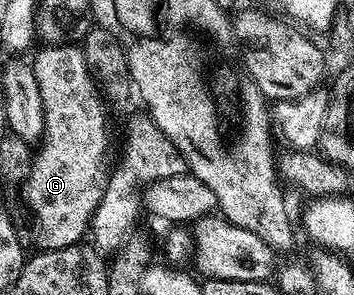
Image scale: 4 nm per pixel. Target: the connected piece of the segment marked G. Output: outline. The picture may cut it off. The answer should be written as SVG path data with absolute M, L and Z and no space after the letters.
M45 44L42 47L31 65L39 84L39 96L43 98L45 137L39 146L41 151L37 150L32 159L29 177L23 183L25 202L30 215L37 208L71 208L69 214L63 210L45 210L45 224L53 230L49 244L61 244L63 232L69 228L67 244L75 246L90 229L87 212L97 208L104 194L106 179L102 155L105 153L104 115L107 113L107 102L97 95L94 75L80 45Z

